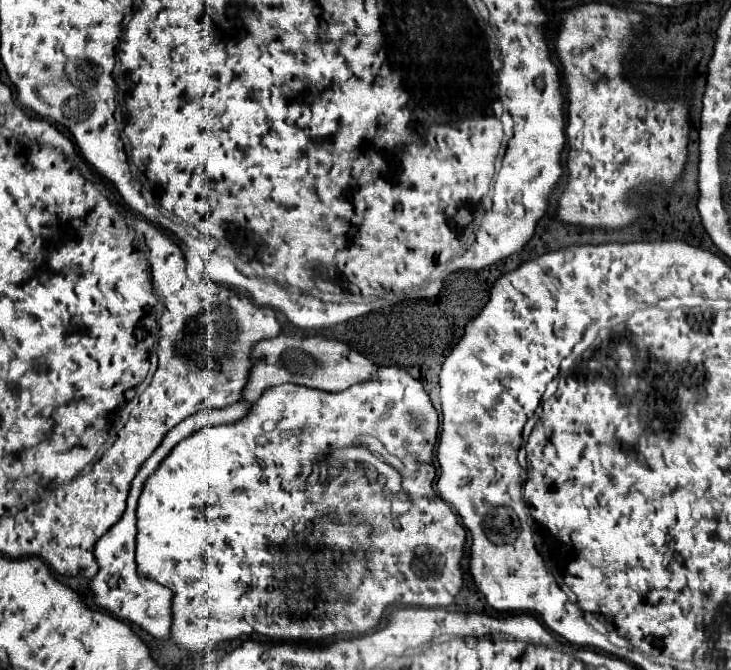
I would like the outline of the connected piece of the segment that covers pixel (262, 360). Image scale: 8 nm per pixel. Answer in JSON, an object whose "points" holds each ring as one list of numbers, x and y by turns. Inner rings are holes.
{"points":[[279,335,273,339,265,339,259,345,255,345,253,361,255,365,251,369,251,377,243,393,243,401,251,401,251,403,255,403,265,389,283,383,299,383,323,391,343,391,351,385,371,381,379,369,373,361,363,357,347,343,321,335,301,337,301,339,293,335]]}

